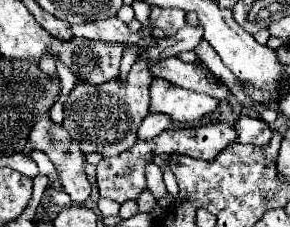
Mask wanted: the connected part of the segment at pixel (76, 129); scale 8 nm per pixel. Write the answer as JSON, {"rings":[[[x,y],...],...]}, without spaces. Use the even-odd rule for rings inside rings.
{"rings":[[[136,61],[130,69],[130,73],[126,75],[126,79],[122,79],[120,75],[114,79],[108,79],[100,85],[92,85],[88,81],[78,81],[76,87],[68,93],[62,95],[60,103],[64,107],[64,129],[70,133],[70,139],[80,143],[80,151],[84,155],[88,153],[100,153],[104,157],[116,157],[118,153],[130,149],[130,145],[134,145],[134,141],[138,139],[138,127],[142,123],[142,119],[148,115],[146,109],[146,97],[148,97],[148,85],[150,85],[150,73],[146,73],[146,61]]]}

